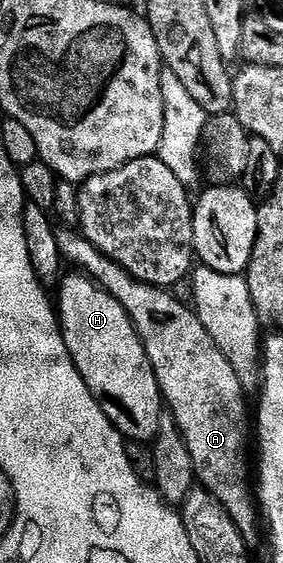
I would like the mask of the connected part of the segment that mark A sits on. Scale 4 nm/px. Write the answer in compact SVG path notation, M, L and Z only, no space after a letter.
M61 228L57 231L57 239L59 240L59 252L61 253L62 259L66 263L69 262L70 267L76 268L80 273L87 275L88 278L92 278L93 281L99 283L107 293L111 296L115 296L119 300L119 304L123 306L127 312L127 316L131 318L137 329L137 334L141 337L141 343L143 348L147 352L147 360L151 360L151 368L155 372L157 377L157 383L161 389L161 397L164 405L167 407L168 413L172 414L175 424L179 428L179 432L183 436L183 440L187 444L187 452L191 452L191 464L193 465L193 472L196 481L200 483L206 490L210 490L220 502L223 504L223 508L227 508L227 512L231 516L231 520L235 520L235 524L239 528L239 532L245 537L246 542L253 544L256 543L257 538L257 522L259 526L259 507L255 501L254 491L251 489L251 462L245 459L245 441L250 441L251 438L251 414L245 411L245 398L247 398L247 392L239 384L239 376L235 376L235 368L231 368L231 364L227 364L227 356L223 356L223 352L219 352L219 348L215 348L215 340L211 340L211 336L207 332L207 328L203 328L203 324L197 319L196 313L188 305L184 306L177 298L172 298L168 289L161 289L159 287L152 286L151 284L141 283L139 280L132 278L119 264L113 262L106 255L103 254L95 246L95 244L88 241L84 234L78 232L73 228Z

